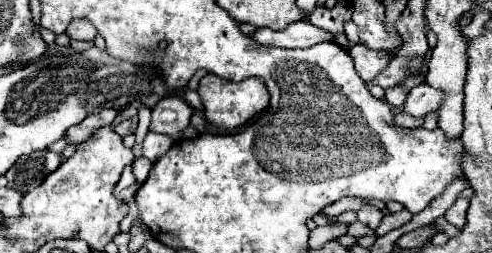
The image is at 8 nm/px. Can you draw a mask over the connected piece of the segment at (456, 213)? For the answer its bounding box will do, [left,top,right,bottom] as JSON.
[445,187,473,229]

